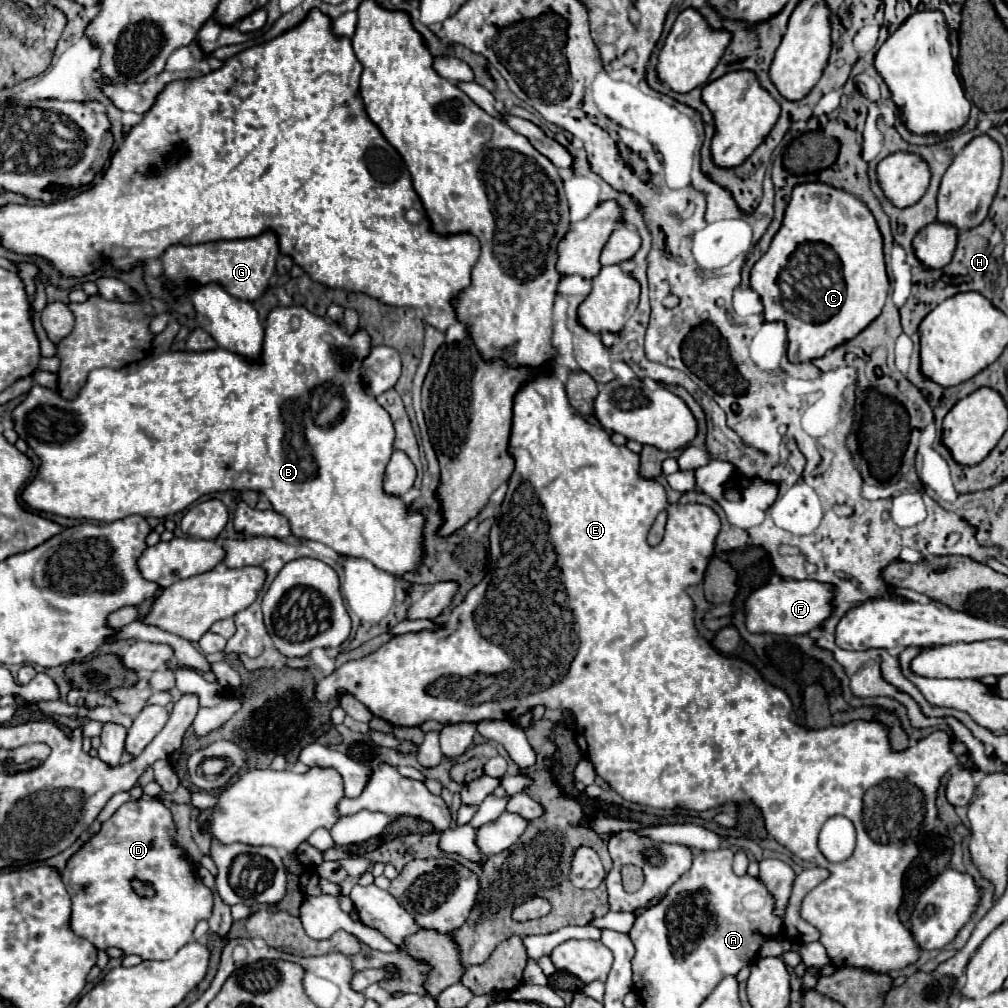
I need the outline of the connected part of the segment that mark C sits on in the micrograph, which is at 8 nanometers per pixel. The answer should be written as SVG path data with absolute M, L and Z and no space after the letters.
M821 180L795 184L779 232L769 250L751 270L751 288L759 292L763 300L765 320L783 320L787 324L789 360L805 362L821 358L827 350L857 336L883 310L889 292L889 278L885 274L883 238L875 216L863 200Z

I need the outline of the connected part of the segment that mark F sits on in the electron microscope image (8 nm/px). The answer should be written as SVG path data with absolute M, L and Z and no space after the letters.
M775 574L747 598L747 628L749 632L769 632L783 636L807 634L817 626L823 626L825 620L833 614L833 590L835 588L831 588L831 584L819 584L817 580L787 580Z

